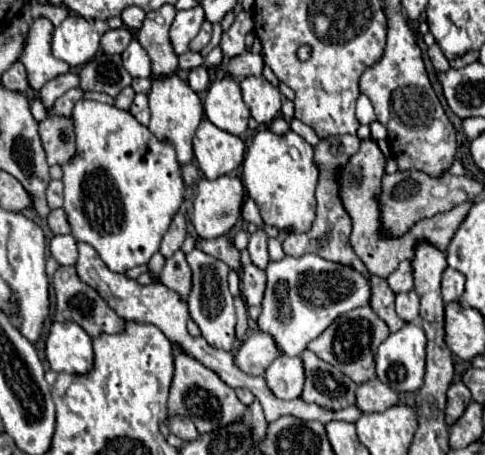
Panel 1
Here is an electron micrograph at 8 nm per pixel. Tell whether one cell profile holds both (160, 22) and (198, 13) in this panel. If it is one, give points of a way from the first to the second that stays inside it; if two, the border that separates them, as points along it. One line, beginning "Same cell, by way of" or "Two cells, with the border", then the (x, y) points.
Two cells, with the border (177, 11), (176, 17), (174, 18), (174, 22), (172, 22), (172, 25), (170, 26), (169, 37), (174, 52), (177, 55), (179, 55)

